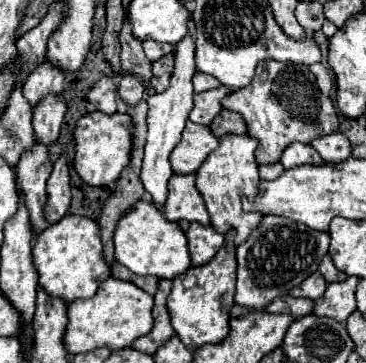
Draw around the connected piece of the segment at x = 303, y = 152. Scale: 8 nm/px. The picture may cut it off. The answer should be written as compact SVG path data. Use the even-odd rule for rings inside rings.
M292 143L292 145L288 145L288 149L284 149L280 163L284 165L284 169L292 169L298 165L318 165L318 163L322 163L322 159L318 157L316 149L312 149L310 145Z

